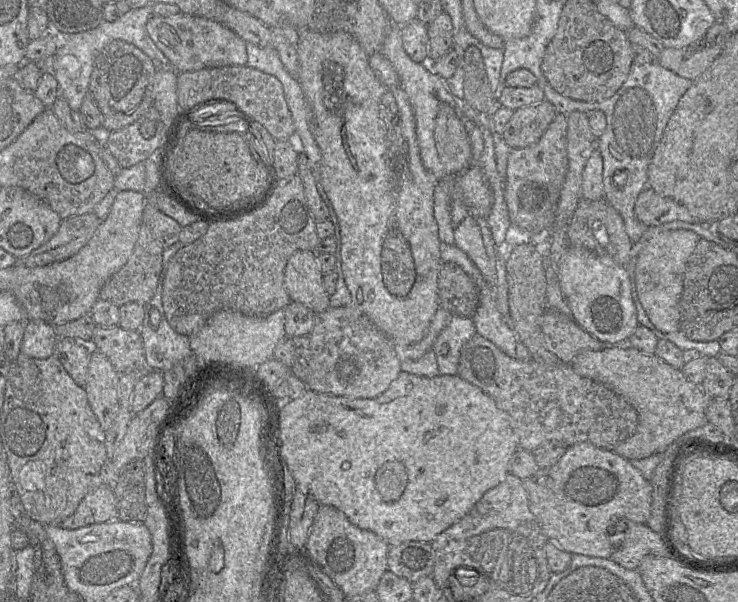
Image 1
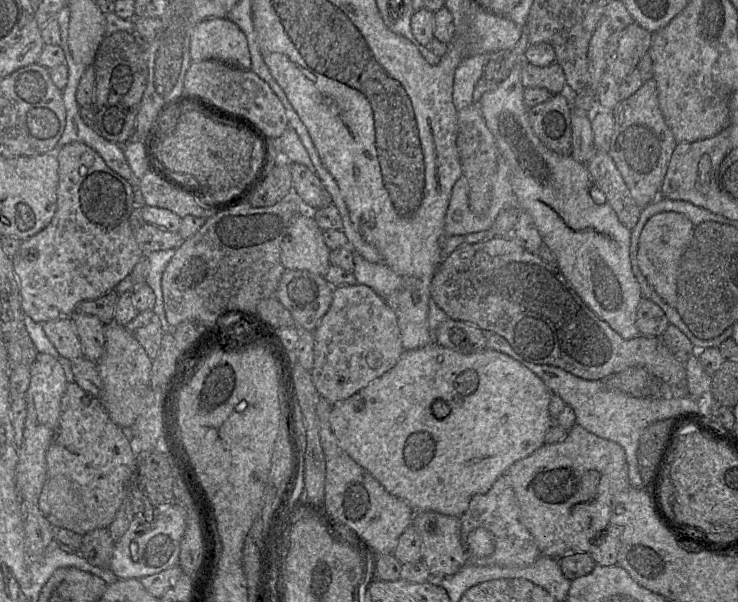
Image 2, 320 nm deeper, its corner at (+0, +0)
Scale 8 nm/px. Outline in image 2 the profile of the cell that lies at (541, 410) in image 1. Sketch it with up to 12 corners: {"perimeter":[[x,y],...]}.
{"perimeter":[[448,318],[435,341],[459,353],[487,348],[483,331]]}

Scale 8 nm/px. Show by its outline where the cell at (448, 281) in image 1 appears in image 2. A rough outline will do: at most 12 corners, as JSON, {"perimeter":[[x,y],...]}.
{"perimeter":[[514,238],[458,247],[430,298],[526,361],[642,367],[689,396],[661,338],[621,337]]}

